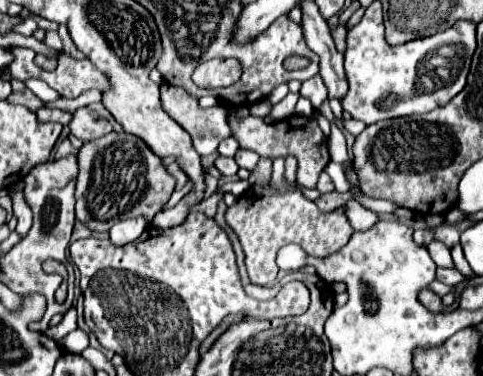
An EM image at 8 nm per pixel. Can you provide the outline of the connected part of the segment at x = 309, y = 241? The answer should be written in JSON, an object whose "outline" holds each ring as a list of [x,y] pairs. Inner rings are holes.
{"outline":[[[288,156],[285,160],[285,181],[289,185],[285,193],[277,191],[271,183],[253,185],[237,199],[235,205],[227,207],[225,211],[227,225],[237,233],[241,241],[247,275],[253,285],[265,287],[275,283],[277,271],[279,271],[275,265],[275,255],[283,245],[297,243],[307,251],[307,255],[329,257],[341,247],[345,247],[345,243],[353,235],[353,227],[345,215],[345,205],[327,213],[321,211],[313,201],[309,201],[299,191],[299,187],[295,187],[297,159],[294,156]]]}

